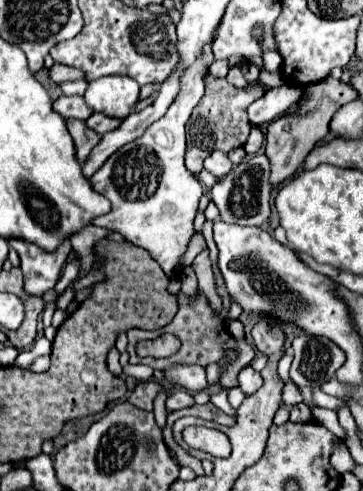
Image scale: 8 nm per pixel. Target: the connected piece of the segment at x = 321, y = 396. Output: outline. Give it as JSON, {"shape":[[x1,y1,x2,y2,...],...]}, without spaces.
{"shape":[[320,388,312,392,312,400,310,400,312,406,320,406,320,408,330,408,330,410,336,410,336,406,344,406,342,400,336,400,334,396,328,396,324,394]]}

